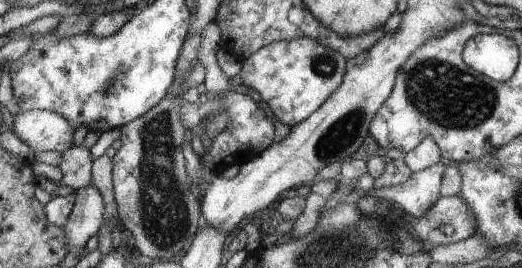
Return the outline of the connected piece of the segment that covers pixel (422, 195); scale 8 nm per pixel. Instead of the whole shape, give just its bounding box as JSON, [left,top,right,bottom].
[368,162,446,218]

